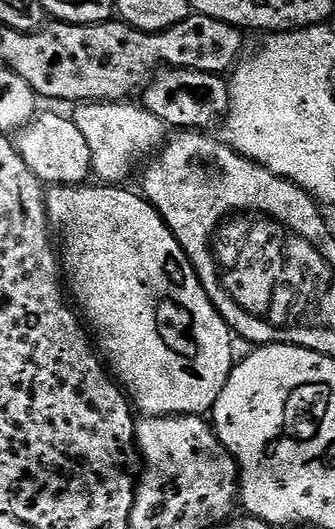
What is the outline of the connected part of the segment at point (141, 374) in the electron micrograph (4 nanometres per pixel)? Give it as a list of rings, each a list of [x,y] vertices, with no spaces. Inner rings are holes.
[[[82,183],[48,190],[45,210],[49,212],[49,224],[59,242],[59,261],[68,292],[74,302],[81,301],[85,308],[84,320],[93,324],[92,336],[95,341],[97,336],[100,356],[110,374],[130,402],[138,410],[142,409],[142,414],[208,414],[217,404],[235,364],[234,334],[211,303],[193,264],[159,211],[140,192],[121,188],[125,187]]]

